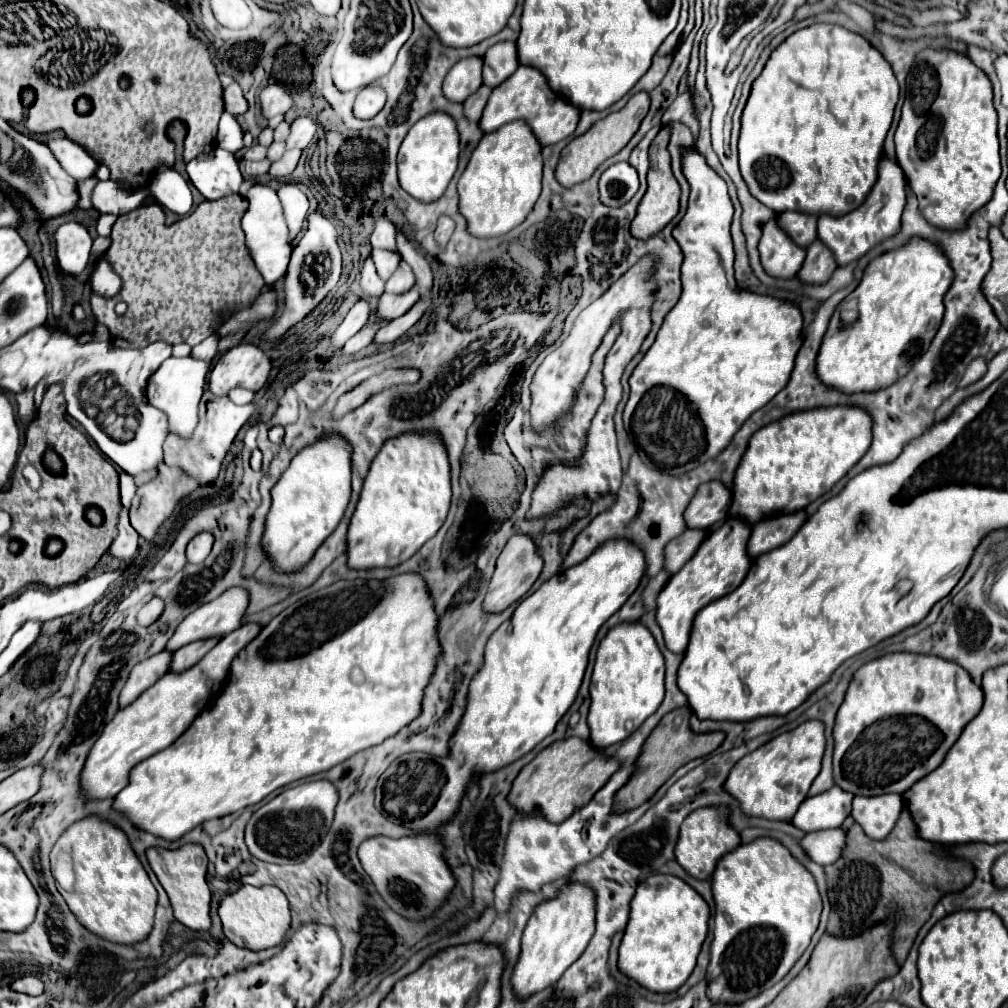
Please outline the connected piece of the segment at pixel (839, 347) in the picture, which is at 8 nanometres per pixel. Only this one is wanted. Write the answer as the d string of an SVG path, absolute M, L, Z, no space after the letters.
M912 237L902 247L872 259L860 285L832 315L816 359L820 381L844 393L858 393L884 389L904 377L942 323L942 299L952 281L954 271L944 251L922 237Z

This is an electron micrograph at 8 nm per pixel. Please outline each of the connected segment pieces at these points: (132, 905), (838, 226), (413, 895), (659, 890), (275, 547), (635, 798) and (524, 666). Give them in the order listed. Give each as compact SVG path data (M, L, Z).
M90 815L72 823L56 845L74 859L76 883L72 891L62 891L62 895L80 923L92 933L124 945L146 939L154 923L156 889L126 833L98 815Z
M882 155L880 167L878 167L878 181L868 193L868 199L856 211L850 211L848 215L840 215L840 219L832 219L832 215L820 215L818 237L822 239L822 243L828 245L828 249L834 251L838 265L848 265L850 261L856 261L862 255L866 255L880 241L898 233L900 215L904 207L906 207L904 171L894 159Z
M432 833L404 839L370 837L361 843L358 857L390 909L414 921L432 915L454 887L454 877L442 857L442 845Z
M650 875L632 899L630 921L620 945L620 969L650 991L674 991L690 977L708 935L710 907L700 893L674 875Z
M336 431L298 451L272 489L272 507L262 537L262 545L274 559L276 569L294 571L308 563L320 543L338 527L350 501L350 471L352 445Z
M686 705L686 707L678 707L678 709L670 711L670 713L666 713L662 717L658 727L650 733L650 737L644 743L642 755L636 761L636 765L638 765L636 773L616 793L616 809L618 811L628 811L628 809L634 809L634 807L642 805L644 801L648 801L674 775L676 769L680 769L682 765L686 765L688 761L692 761L696 757L704 757L704 755L712 753L724 741L724 731L694 733L690 729L690 723L688 723L690 715L692 715L692 709Z
M610 539L610 543L596 547L590 559L584 559L584 563L554 575L552 579L544 581L538 591L522 599L512 619L504 621L486 643L484 665L470 683L466 713L458 725L460 731L452 737L452 755L434 757L428 753L406 753L398 757L378 779L378 809L394 813L400 823L410 825L412 829L444 825L456 813L470 777L480 777L482 773L506 767L508 763L532 751L546 735L550 735L578 695L588 665L588 653L598 629L636 591L644 571L644 551L640 551L636 543L628 539Z

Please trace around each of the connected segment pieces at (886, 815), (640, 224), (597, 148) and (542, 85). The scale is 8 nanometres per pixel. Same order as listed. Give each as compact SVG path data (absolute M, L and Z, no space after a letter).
M858 795L852 803L852 817L862 825L868 837L884 839L898 821L902 807L904 803L900 795Z
M664 125L656 139L650 145L650 169L648 169L648 191L638 207L638 215L632 221L632 235L638 239L648 239L650 235L662 231L678 213L678 201L680 201L680 189L678 181L670 167L670 153L668 153L668 141L670 141L670 127Z
M640 91L640 93L636 93L636 95L630 97L630 101L626 103L624 109L606 115L604 119L596 121L584 135L574 137L562 149L560 163L556 167L556 179L560 181L560 185L562 187L572 187L572 185L576 185L580 181L586 181L596 171L596 167L600 163L604 163L606 159L610 159L612 155L616 155L634 137L634 133L638 131L642 119L646 117L648 109L650 109L650 95L648 95L648 91Z
M520 65L516 69L516 73L510 75L510 79L506 79L504 83L500 83L498 87L494 87L488 105L484 109L484 115L480 119L480 127L484 133L492 133L498 127L502 127L508 121L516 121L516 119L526 119L532 127L532 131L536 133L538 141L546 147L552 143L562 141L564 137L572 135L578 121L580 121L580 107L572 107L572 103L560 99L560 95L556 95L546 77L528 65Z

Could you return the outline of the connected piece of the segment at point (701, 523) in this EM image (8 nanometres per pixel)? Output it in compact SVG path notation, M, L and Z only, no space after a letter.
M708 481L698 487L684 517L688 527L710 529L716 521L724 521L732 505L732 491L720 481Z

